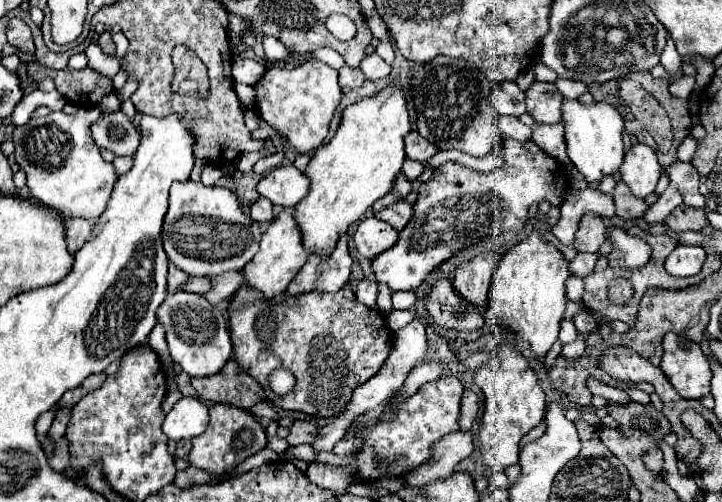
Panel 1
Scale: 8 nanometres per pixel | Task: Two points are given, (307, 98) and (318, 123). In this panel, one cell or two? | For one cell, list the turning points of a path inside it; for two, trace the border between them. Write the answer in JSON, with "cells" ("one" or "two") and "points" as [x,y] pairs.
{"cells":"one","points":[[316,110]]}

